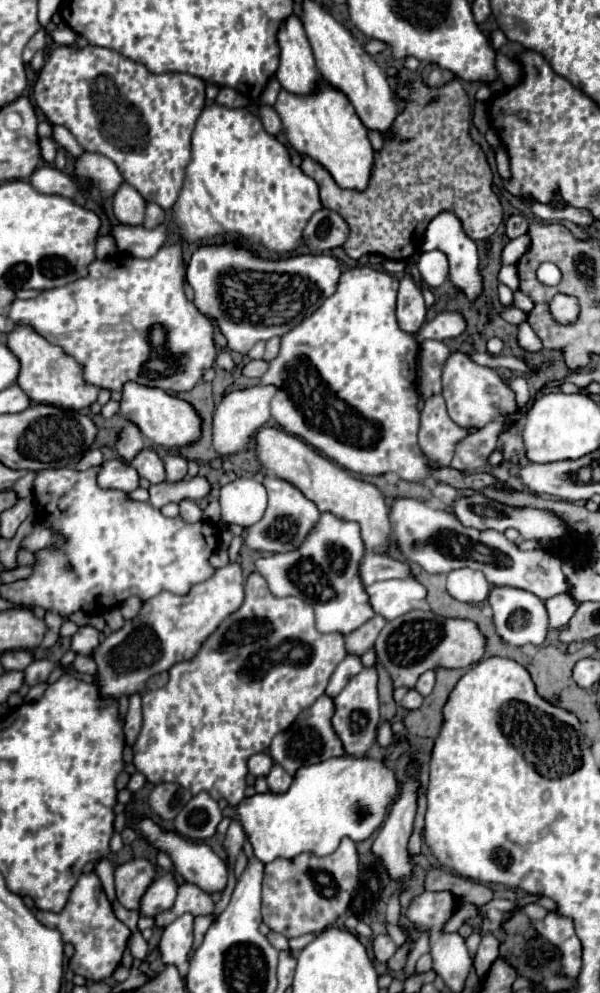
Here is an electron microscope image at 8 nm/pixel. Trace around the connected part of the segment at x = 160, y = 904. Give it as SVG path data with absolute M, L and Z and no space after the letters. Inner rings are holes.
M165 874L163 878L155 880L143 894L143 900L139 902L139 916L155 916L171 908L175 896L177 896L177 882L171 874Z

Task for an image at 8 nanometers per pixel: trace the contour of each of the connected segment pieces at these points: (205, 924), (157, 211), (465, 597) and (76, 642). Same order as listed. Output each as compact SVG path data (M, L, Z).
M207 914L207 916L199 916L199 918L195 918L195 942L193 942L193 950L201 944L203 934L207 932L207 928L211 926L213 920L215 920L215 914Z
M147 204L147 216L145 216L143 226L145 228L155 228L163 222L165 222L165 212L157 204Z
M459 568L447 574L447 592L461 602L479 604L487 600L491 592L491 584L483 576L483 572L471 568Z
M81 626L75 636L71 638L71 648L77 652L77 654L91 654L91 650L99 644L99 638L101 638L101 632L93 626Z

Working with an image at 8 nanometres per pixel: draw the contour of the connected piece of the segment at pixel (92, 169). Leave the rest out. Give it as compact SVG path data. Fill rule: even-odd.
M85 152L75 160L75 174L87 176L93 182L97 182L103 196L111 196L111 192L115 192L123 180L115 162L111 162L101 154L91 154L91 152Z

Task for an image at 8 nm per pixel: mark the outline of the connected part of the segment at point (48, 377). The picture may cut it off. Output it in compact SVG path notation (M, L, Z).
M11 324L11 330L5 336L5 344L21 362L17 384L27 392L31 402L55 404L69 410L85 410L97 402L99 388L83 380L83 368L79 368L79 362L73 356L67 356L63 348L43 340L43 336L39 336L39 332L35 332L35 328L29 324Z

